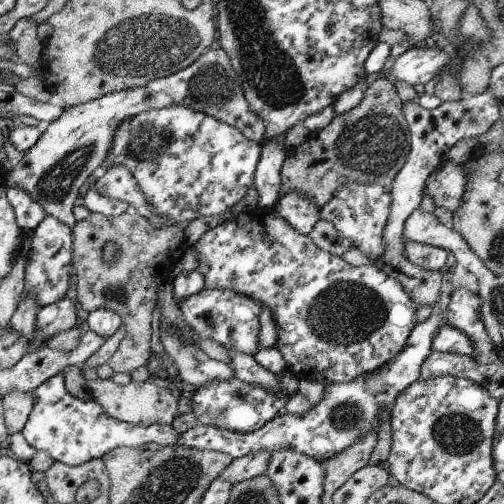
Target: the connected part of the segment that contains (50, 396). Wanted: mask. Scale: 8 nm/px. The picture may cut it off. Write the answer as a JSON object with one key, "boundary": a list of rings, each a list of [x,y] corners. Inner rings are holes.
{"boundary":[[[56,374],[32,390],[33,412],[22,429],[26,442],[37,451],[48,452],[55,461],[78,466],[94,458],[102,458],[115,448],[142,446],[145,443],[176,446],[178,432],[171,423],[140,426],[133,422],[116,420],[102,408],[98,401],[80,400],[64,386],[63,374]]]}

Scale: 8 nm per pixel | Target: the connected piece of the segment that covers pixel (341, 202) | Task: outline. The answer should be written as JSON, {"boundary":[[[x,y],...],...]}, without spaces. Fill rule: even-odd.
{"boundary":[[[349,182],[348,186],[338,188],[329,200],[321,207],[321,220],[326,220],[334,224],[344,238],[348,238],[360,252],[364,253],[370,262],[378,261],[384,254],[384,226],[390,216],[390,206],[392,202],[391,189],[384,188],[380,184],[368,183],[358,184]]]}

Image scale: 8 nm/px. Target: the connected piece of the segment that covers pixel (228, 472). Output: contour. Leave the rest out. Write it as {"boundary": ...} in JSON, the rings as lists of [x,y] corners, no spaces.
{"boundary":[[[256,452],[252,456],[233,459],[233,463],[221,473],[220,478],[230,484],[240,484],[242,481],[263,475],[269,468],[271,452]]]}

